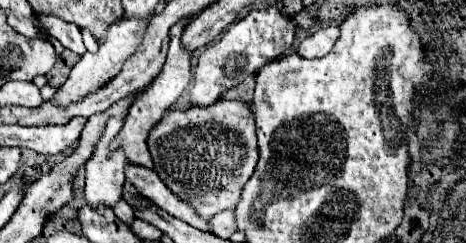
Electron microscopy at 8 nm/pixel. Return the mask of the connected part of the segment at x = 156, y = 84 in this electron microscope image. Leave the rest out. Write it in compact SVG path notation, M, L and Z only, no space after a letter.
M193 16L181 18L179 22L175 22L171 26L171 44L169 44L169 54L167 54L167 62L161 68L161 72L153 78L151 86L147 92L143 92L131 106L129 116L123 124L123 130L119 132L119 138L115 138L115 142L111 142L111 150L123 150L127 154L127 162L137 164L137 166L147 166L153 170L151 166L151 154L147 148L147 134L153 130L153 126L157 126L157 122L163 118L163 114L167 114L167 110L171 108L171 104L177 102L177 98L183 94L183 90L189 86L191 80L191 52L183 48L181 44L181 34L183 28L189 26L189 22L193 20Z

